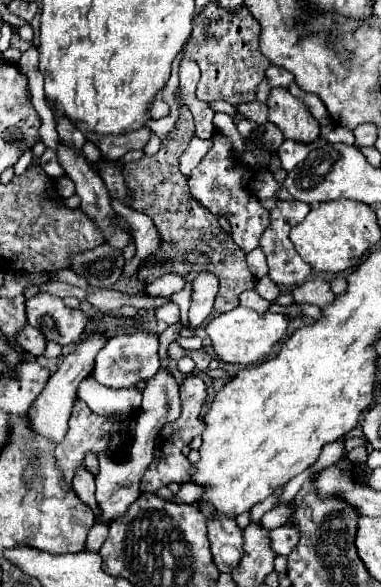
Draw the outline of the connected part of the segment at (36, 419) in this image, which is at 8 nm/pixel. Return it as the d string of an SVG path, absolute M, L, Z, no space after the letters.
M93 335L85 341L81 341L75 351L71 351L69 355L63 357L59 369L49 377L45 389L37 395L37 399L33 401L33 405L29 409L29 427L31 427L31 431L35 431L35 435L47 437L55 445L63 441L63 437L67 435L67 421L71 415L71 407L73 407L73 401L77 399L77 387L91 373L95 355L97 355L99 347L103 347L103 343L107 343L107 341L101 335Z

